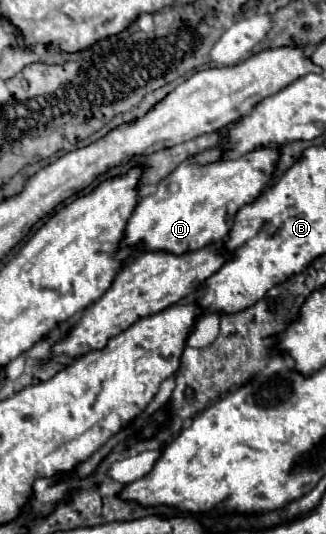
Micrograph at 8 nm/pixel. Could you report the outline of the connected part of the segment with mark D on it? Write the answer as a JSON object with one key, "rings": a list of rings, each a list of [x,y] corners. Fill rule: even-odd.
{"rings":[[[265,147],[235,161],[223,161],[219,149],[209,149],[181,163],[171,175],[159,181],[157,191],[139,199],[133,209],[121,247],[141,245],[141,249],[169,249],[169,253],[189,253],[225,241],[233,227],[237,209],[253,203],[269,183],[279,151]]]}

